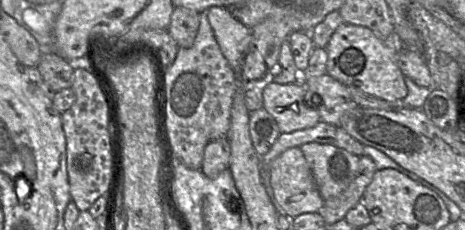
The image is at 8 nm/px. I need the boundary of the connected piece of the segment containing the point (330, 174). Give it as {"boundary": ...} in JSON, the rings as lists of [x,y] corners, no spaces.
{"boundary":[[[308,142],[300,149],[324,201],[342,193],[354,179],[359,156],[329,144]]]}

